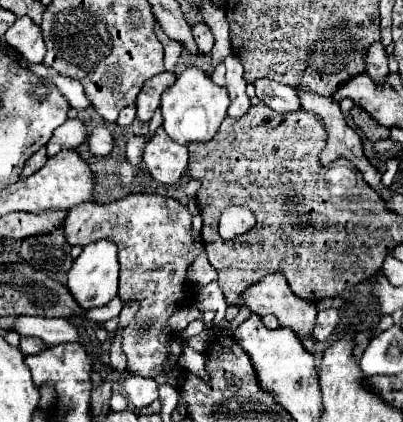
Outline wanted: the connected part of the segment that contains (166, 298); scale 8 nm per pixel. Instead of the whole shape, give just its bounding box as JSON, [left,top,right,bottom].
[64,193,204,377]

